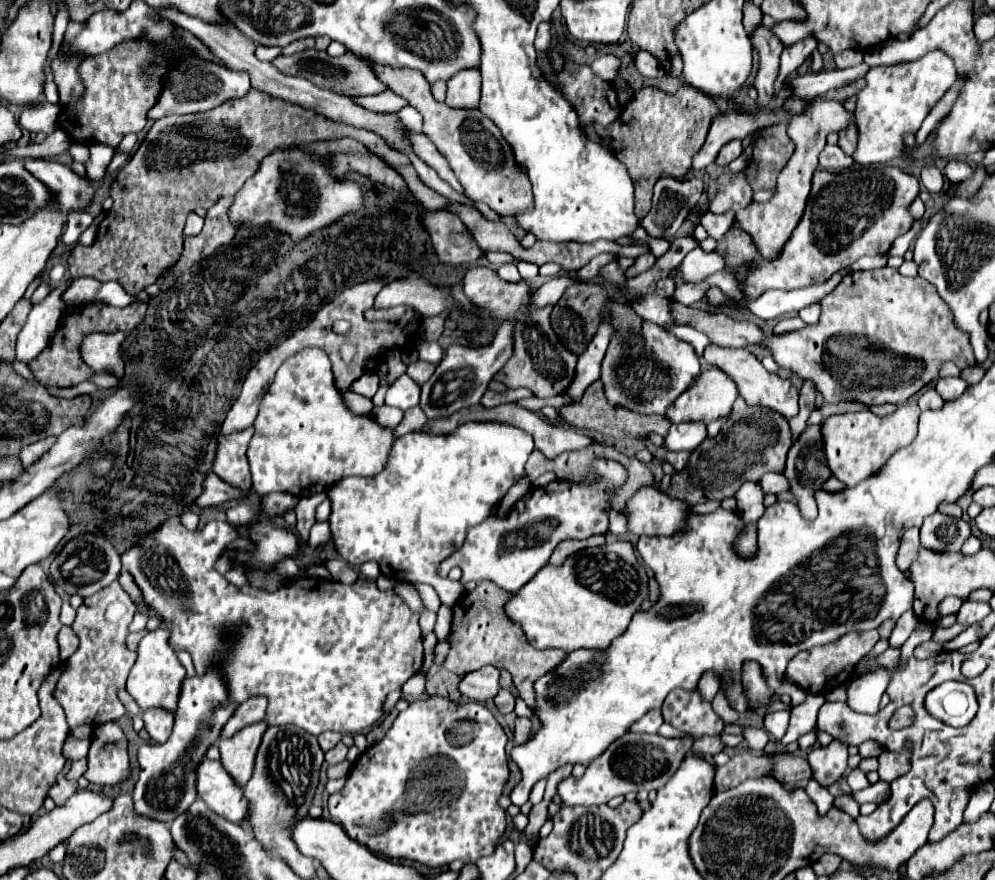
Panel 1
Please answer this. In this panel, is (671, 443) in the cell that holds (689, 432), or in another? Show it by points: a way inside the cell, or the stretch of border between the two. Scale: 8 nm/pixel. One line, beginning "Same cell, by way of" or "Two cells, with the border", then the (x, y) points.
Same cell, by way of (689, 435)

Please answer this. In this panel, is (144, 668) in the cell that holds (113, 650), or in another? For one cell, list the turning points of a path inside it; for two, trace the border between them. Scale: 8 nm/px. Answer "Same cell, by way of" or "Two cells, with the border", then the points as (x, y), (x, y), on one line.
Two cells, with the border (125, 688), (130, 670), (134, 667), (134, 664), (137, 660), (136, 652)

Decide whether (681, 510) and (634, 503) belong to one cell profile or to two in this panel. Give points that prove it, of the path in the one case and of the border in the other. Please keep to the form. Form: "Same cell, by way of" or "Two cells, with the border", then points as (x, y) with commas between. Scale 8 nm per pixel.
Same cell, by way of (662, 515)

